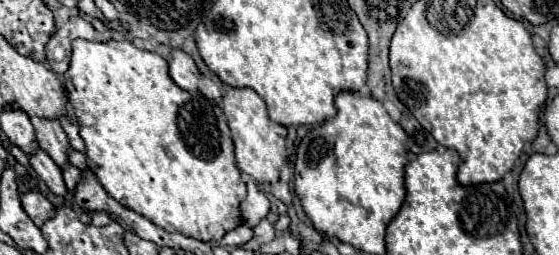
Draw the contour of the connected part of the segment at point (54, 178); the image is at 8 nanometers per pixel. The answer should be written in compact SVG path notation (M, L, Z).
M38 149L36 155L30 155L30 163L32 163L32 169L38 173L38 177L48 185L48 189L58 195L58 197L66 197L70 191L66 189L64 185L64 179L62 179L62 171L58 169L58 165L48 157L46 151Z

